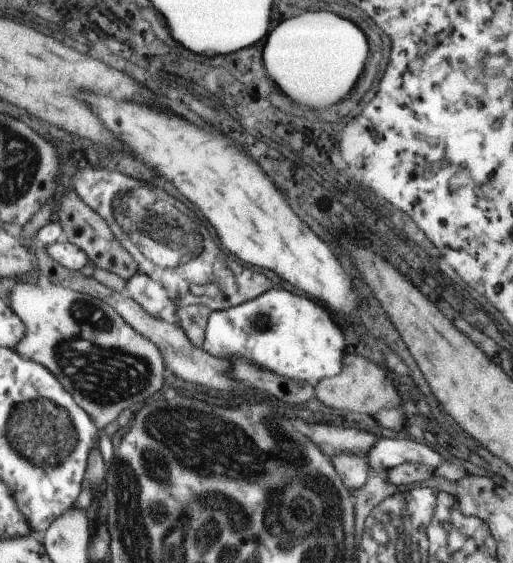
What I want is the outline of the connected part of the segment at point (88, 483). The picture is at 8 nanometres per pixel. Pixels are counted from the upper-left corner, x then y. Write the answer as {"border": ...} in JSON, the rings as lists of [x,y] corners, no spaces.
{"border":[[[90,450],[88,468],[86,468],[84,482],[82,482],[82,492],[73,502],[74,508],[78,508],[78,510],[90,508],[96,492],[100,489],[99,486],[104,481],[105,474],[105,462],[100,450]]]}

